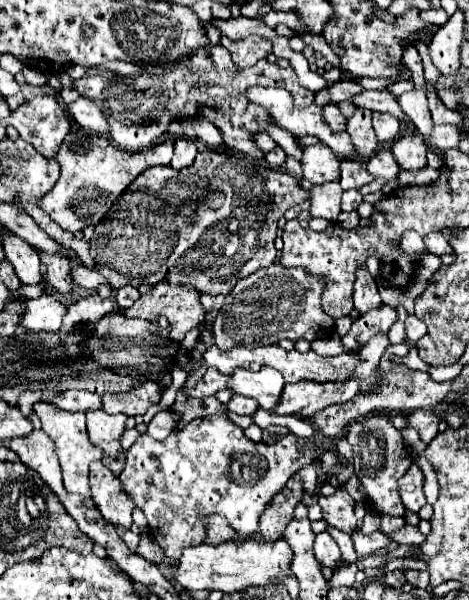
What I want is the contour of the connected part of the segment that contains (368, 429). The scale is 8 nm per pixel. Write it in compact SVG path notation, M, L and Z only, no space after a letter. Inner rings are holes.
M376 414L376 416L368 416L364 420L354 422L348 428L346 440L354 450L354 468L356 468L356 476L360 480L362 488L366 490L366 504L386 516L404 516L406 508L400 502L396 482L410 468L412 456L410 456L408 448L404 446L400 430L394 428L394 424L388 420L388 416Z

